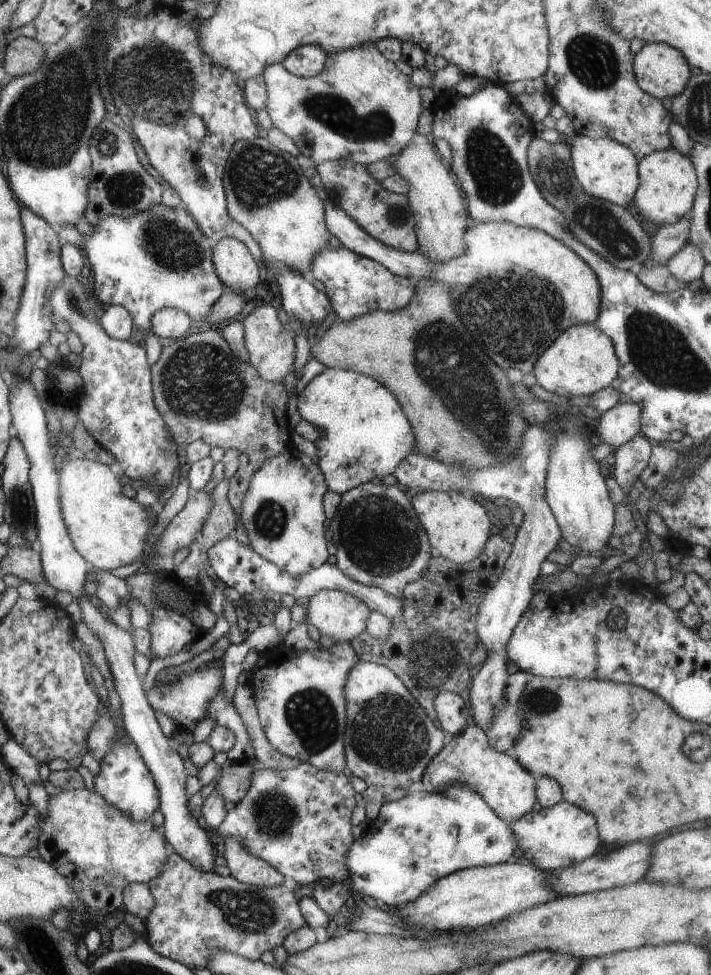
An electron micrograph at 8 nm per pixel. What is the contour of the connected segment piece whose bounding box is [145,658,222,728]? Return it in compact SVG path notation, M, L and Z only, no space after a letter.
M213 658L206 667L198 670L193 670L187 674L179 674L178 680L175 683L163 685L157 683L156 680L151 689L145 693L147 702L152 709L163 712L172 719L176 728L191 727L191 723L197 724L202 722L203 712L205 712L206 704L213 698L213 695L221 688L222 683L222 668L220 669Z

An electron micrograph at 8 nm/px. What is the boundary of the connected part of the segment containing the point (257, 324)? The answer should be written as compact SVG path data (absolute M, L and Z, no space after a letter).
M269 304L253 309L240 322L244 330L244 343L249 355L248 363L267 382L276 383L283 380L287 372L293 370L295 345L293 336L283 330L277 319L277 310Z

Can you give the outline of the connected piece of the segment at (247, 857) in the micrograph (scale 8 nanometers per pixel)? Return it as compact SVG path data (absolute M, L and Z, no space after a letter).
M225 837L223 858L230 875L240 883L272 887L282 884L283 875L265 861L247 852L238 839Z

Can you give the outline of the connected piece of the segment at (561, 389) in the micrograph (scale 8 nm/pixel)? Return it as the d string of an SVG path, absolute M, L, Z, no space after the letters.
M577 323L561 332L541 353L532 371L536 384L543 390L569 398L592 395L599 389L609 387L611 380L618 376L618 368L619 361L612 340L594 323Z

